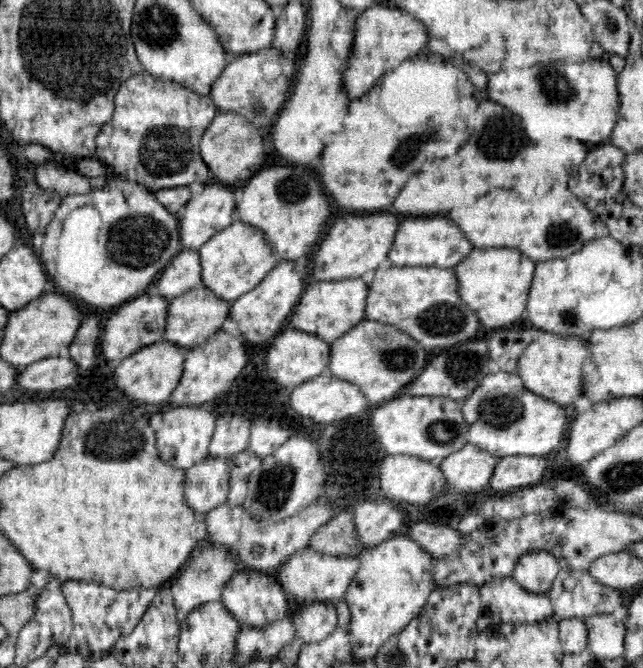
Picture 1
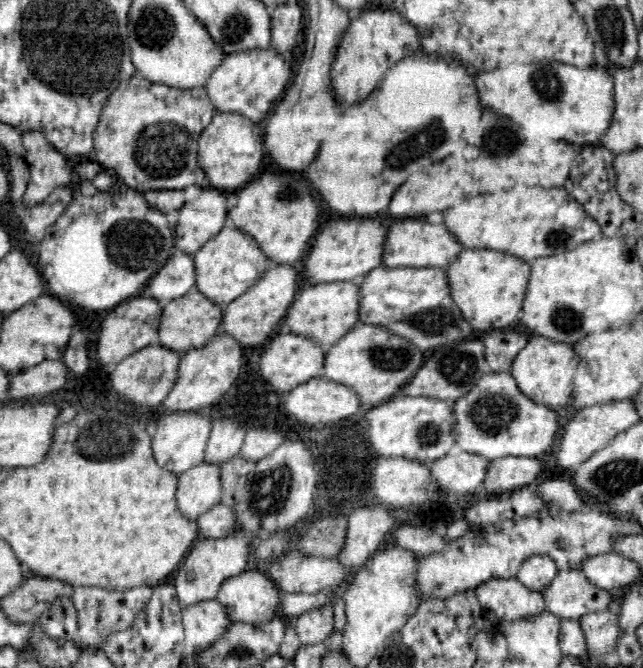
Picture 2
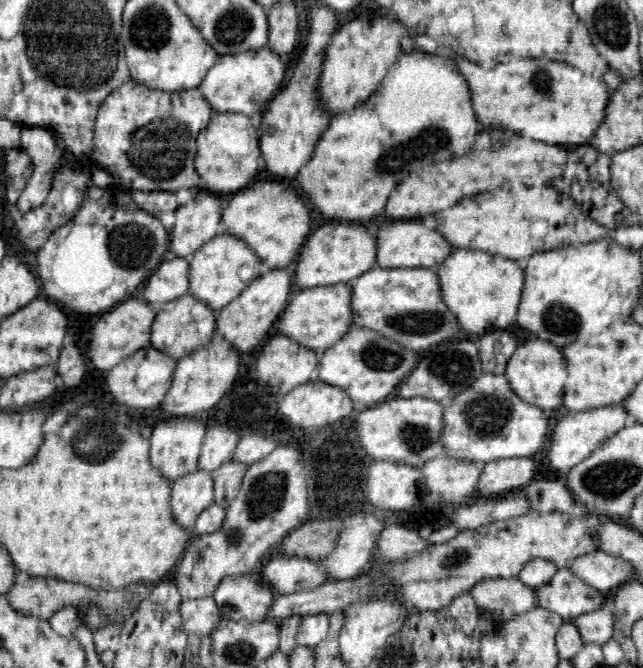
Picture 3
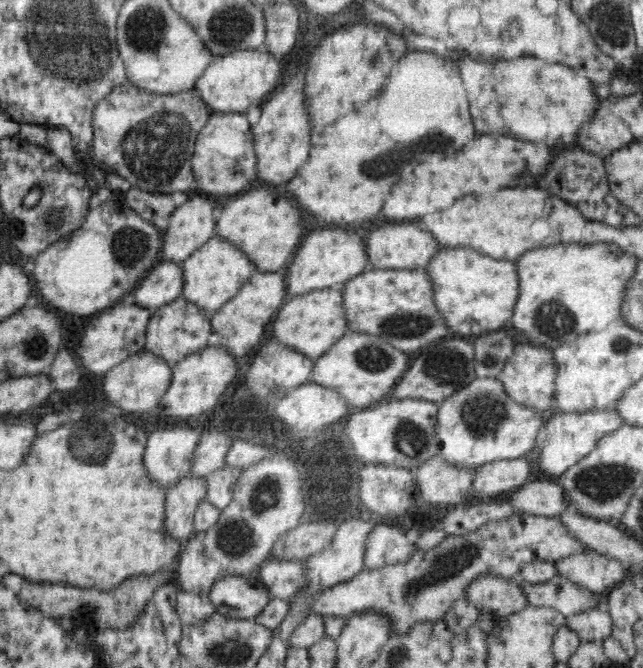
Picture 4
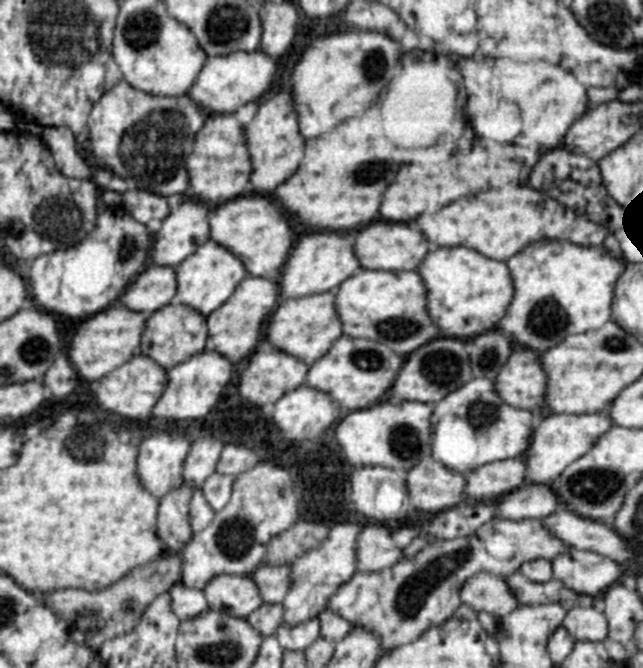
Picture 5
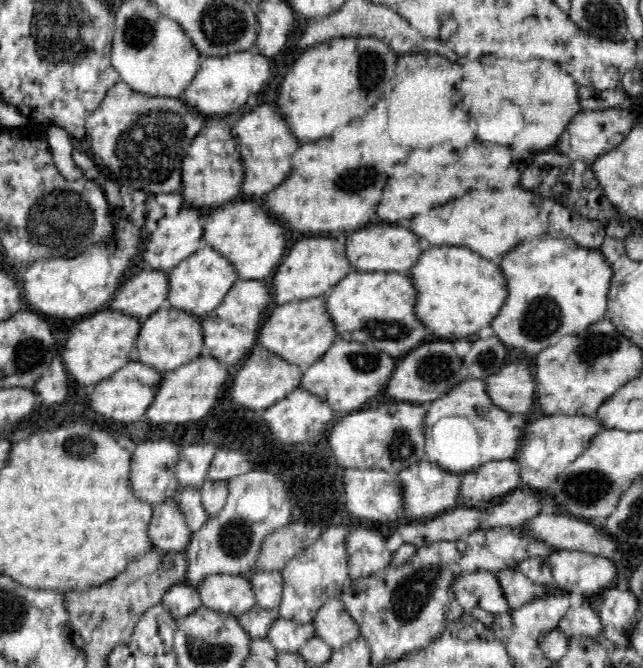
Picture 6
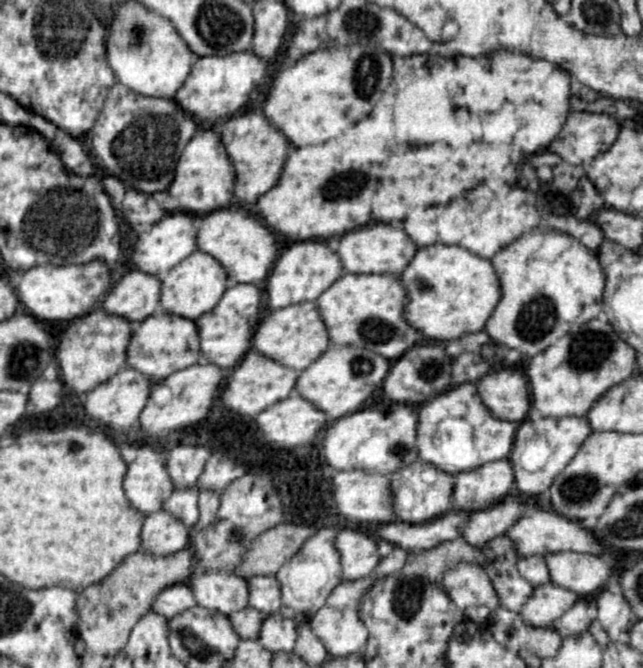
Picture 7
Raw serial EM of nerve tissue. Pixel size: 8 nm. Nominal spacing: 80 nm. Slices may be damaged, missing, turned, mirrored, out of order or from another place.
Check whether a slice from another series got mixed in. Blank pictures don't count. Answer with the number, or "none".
none

